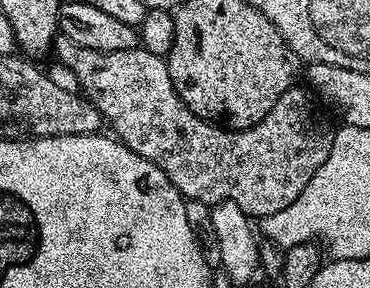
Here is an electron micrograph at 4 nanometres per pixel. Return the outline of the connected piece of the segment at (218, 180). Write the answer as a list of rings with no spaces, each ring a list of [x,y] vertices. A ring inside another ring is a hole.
[[[58,35],[54,40],[51,52],[57,55],[54,56],[56,63],[67,66],[67,70],[75,74],[78,89],[99,110],[102,121],[108,127],[109,124],[113,127],[112,135],[135,150],[135,154],[147,158],[147,162],[159,166],[159,170],[167,174],[167,178],[186,200],[198,200],[210,206],[230,200],[251,218],[279,214],[279,210],[291,206],[291,202],[303,194],[303,186],[311,182],[315,170],[319,170],[319,166],[323,166],[331,154],[334,125],[329,125],[328,118],[313,105],[314,97],[304,87],[288,88],[275,106],[271,106],[263,122],[250,128],[230,130],[195,115],[182,102],[169,77],[169,66],[164,56],[151,54],[140,46],[110,52],[90,50],[63,35]]]

